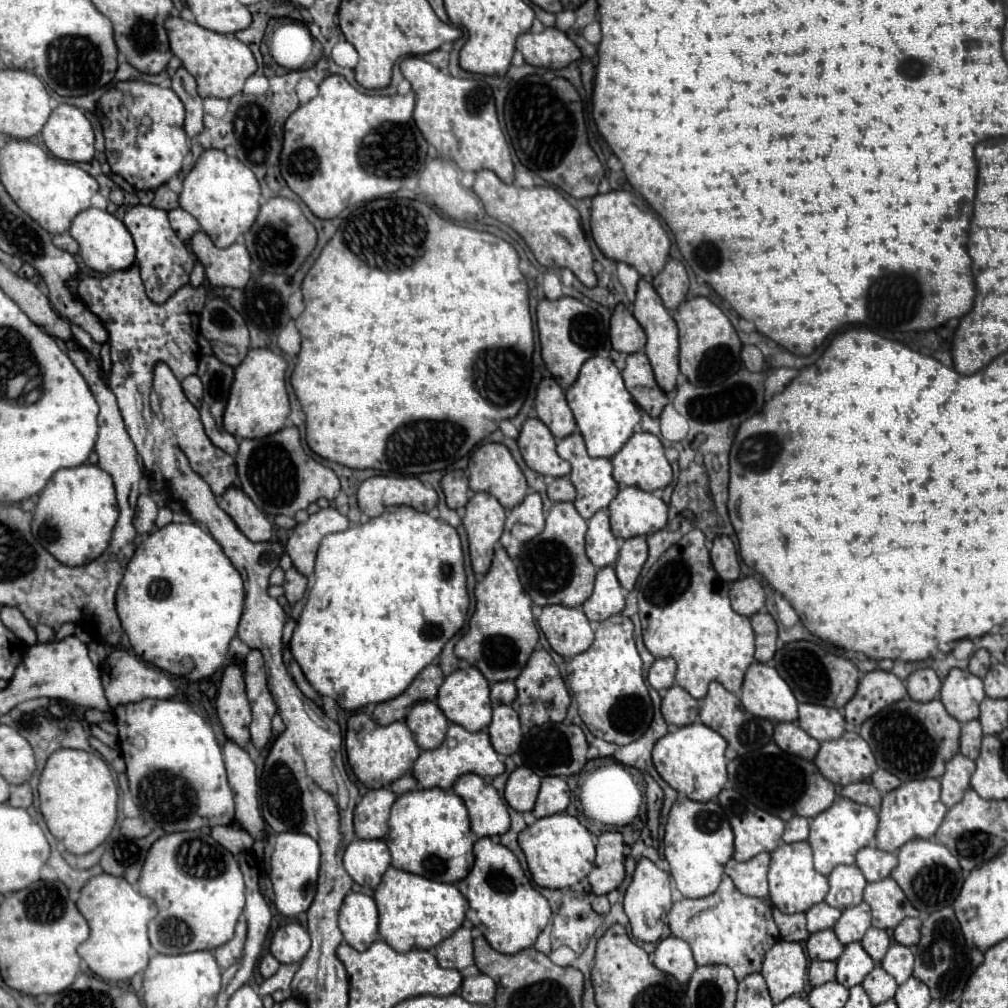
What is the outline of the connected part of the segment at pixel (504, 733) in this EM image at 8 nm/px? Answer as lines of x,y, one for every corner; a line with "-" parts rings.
495,705
493,721
487,727
491,745
499,755
513,755
521,745
519,717
511,705

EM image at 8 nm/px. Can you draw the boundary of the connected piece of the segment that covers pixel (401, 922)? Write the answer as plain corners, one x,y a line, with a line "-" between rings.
395,867
387,869
375,889
375,903
379,909
379,935
399,953
435,947
463,925
467,911
467,899
455,885
431,881

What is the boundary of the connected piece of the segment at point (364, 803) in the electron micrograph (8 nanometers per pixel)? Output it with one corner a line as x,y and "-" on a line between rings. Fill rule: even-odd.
389,787
371,789
355,807
355,833
359,839
383,839
389,831
389,811
397,795

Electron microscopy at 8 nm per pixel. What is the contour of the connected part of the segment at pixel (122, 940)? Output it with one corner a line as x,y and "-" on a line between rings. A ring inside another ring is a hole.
101,873
97,877
91,877
87,885
81,889
77,907
91,929
89,939
79,945
79,955
89,965
89,969
107,983
129,983
131,980
134,990
137,985
138,988
142,986
142,975
151,957
147,925
157,915
155,901
137,893
125,879
-
133,975
135,976
132,981

